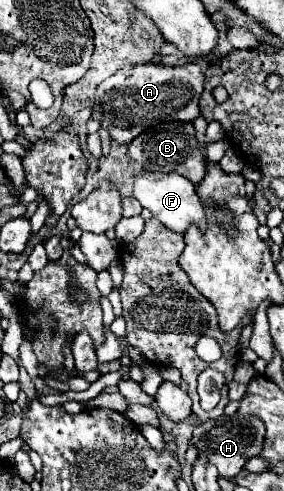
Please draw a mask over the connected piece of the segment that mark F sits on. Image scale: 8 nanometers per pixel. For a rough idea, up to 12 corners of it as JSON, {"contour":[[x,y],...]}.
{"contour":[[179,173],[133,177],[133,197],[165,227],[205,229],[195,185]]}

